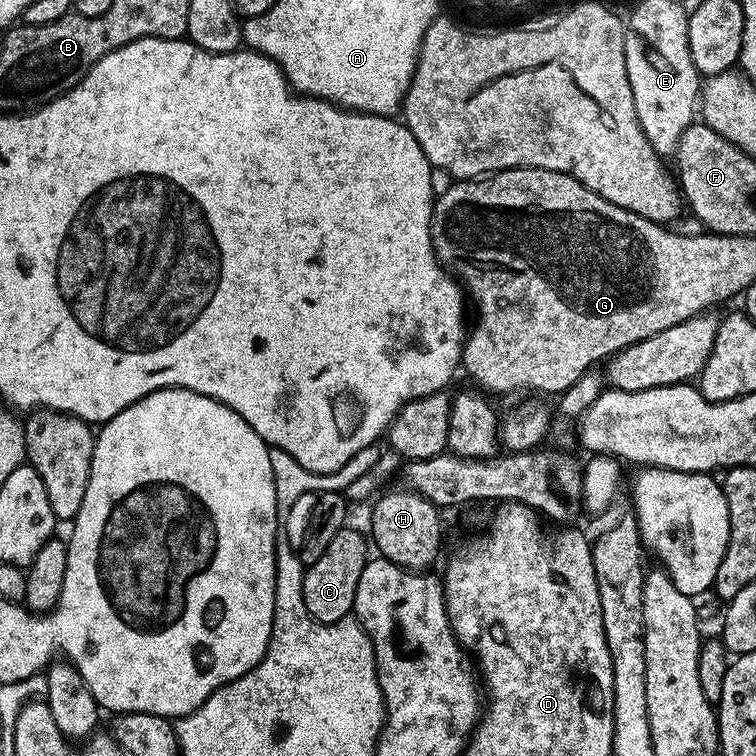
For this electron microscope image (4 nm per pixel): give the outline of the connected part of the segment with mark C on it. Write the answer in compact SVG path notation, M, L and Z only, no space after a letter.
M345 526L342 530L338 530L338 534L334 534L334 538L330 538L330 542L319 553L320 556L311 565L307 565L304 574L304 601L306 602L306 610L323 624L333 624L342 619L343 616L349 615L356 607L356 591L358 590L358 578L362 578L362 570L367 566L370 559L370 544L360 532L355 532L352 526Z

